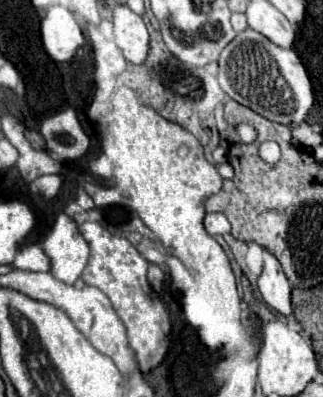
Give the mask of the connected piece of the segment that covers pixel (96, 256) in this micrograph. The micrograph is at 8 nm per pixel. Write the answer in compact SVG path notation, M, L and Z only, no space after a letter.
M82 223L80 231L84 233L84 239L90 245L90 261L82 273L84 283L98 287L102 293L108 295L118 317L124 321L128 329L128 341L136 353L140 371L152 371L162 361L162 355L168 347L170 315L160 295L154 293L148 285L146 271L150 263L136 251L136 247L128 239L112 235L100 223Z

